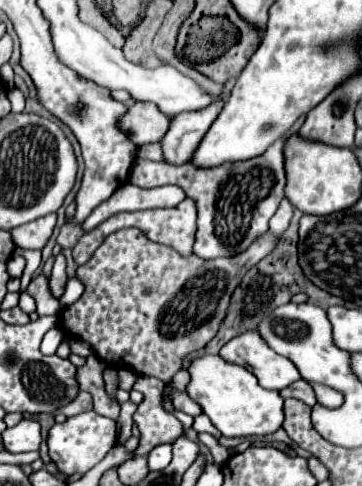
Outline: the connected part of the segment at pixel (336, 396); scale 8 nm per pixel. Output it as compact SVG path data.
M311 384L311 388L315 390L317 404L321 404L321 406L339 408L344 402L343 394L337 392L335 388L329 388L329 386L323 386L323 384Z

